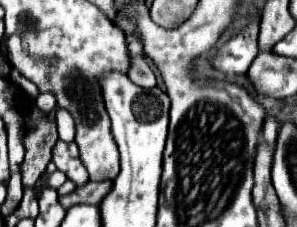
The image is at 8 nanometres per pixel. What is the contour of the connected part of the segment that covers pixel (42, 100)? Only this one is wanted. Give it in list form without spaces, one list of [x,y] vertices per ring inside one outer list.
[[[39,91],[37,99],[35,99],[35,105],[37,105],[39,111],[45,111],[45,113],[53,111],[53,107],[55,107],[55,95],[53,95],[53,91]]]

